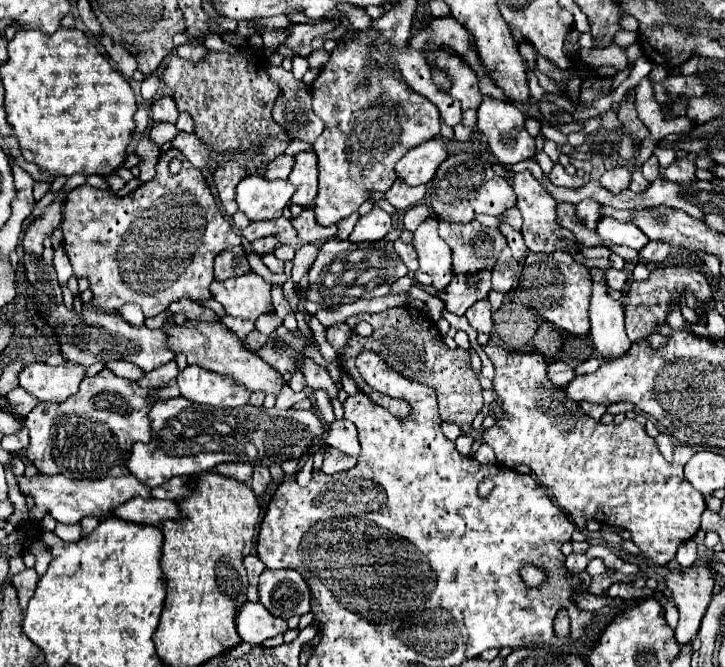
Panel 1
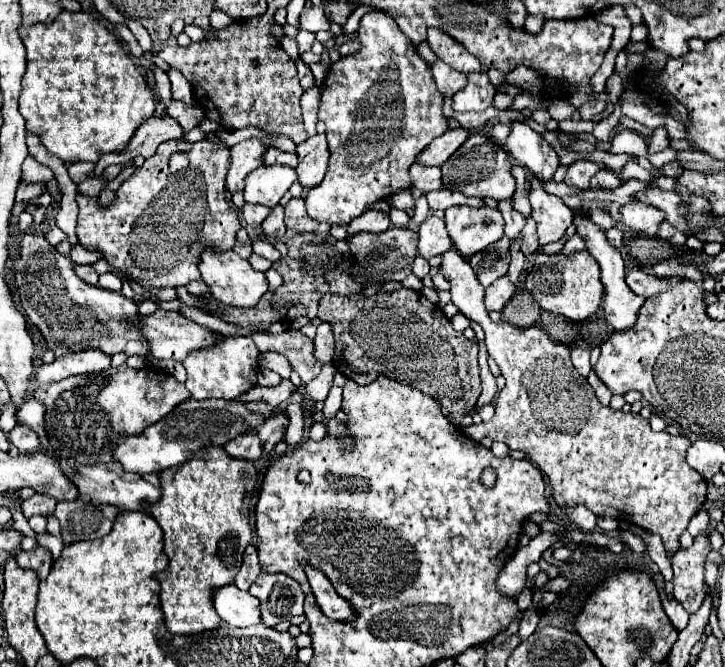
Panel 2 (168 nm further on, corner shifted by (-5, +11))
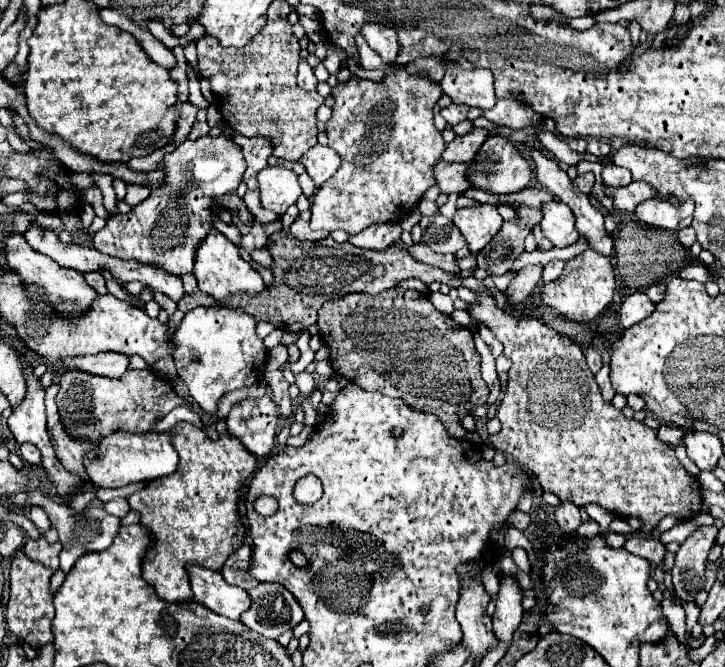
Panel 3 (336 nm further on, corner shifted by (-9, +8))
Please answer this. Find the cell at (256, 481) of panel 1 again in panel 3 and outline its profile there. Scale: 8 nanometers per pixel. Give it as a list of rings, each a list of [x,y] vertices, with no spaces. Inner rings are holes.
[[[267,371],[265,381],[269,385],[269,393],[273,395],[273,399],[281,411],[281,417],[289,419],[293,409],[291,409],[291,399],[289,399],[289,383],[285,381],[283,373],[281,371]]]

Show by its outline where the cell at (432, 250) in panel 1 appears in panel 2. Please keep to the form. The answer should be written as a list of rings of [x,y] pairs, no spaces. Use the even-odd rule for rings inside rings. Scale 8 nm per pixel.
[[[453,246],[443,252],[441,258],[443,262],[439,266],[439,272],[451,284],[451,302],[459,308],[461,314],[481,324],[481,328],[485,330],[487,352],[497,362],[505,378],[505,388],[499,390],[495,402],[495,416],[489,422],[471,424],[463,428],[463,432],[475,442],[479,442],[483,436],[491,436],[493,440],[505,442],[511,450],[523,450],[531,464],[535,464],[549,480],[553,488],[553,498],[561,508],[583,504],[595,516],[609,516],[619,522],[629,522],[643,530],[659,534],[669,554],[681,550],[679,536],[685,532],[689,520],[701,510],[707,500],[707,482],[685,462],[685,452],[689,450],[691,440],[685,436],[669,436],[665,430],[653,432],[649,422],[641,414],[601,406],[595,398],[593,388],[571,366],[567,346],[551,340],[541,328],[535,326],[525,330],[505,322],[491,322],[487,310],[483,308],[485,290],[479,284],[473,268],[469,268],[469,262],[465,262],[465,258]]]

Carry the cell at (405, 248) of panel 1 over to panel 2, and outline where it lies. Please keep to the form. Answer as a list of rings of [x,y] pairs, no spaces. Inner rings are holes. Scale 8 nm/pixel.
[[[431,216],[431,220],[425,220],[419,226],[419,240],[417,240],[417,254],[425,260],[441,254],[451,246],[451,238],[445,230],[445,222],[441,218]]]

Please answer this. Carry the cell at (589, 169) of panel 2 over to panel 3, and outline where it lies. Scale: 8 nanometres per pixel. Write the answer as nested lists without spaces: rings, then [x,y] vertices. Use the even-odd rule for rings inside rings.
[[[593,173],[577,175],[577,177],[573,179],[573,185],[575,185],[575,187],[581,191],[581,193],[585,193],[585,195],[589,195],[589,193],[591,193],[593,183],[595,183],[595,175],[593,175]]]

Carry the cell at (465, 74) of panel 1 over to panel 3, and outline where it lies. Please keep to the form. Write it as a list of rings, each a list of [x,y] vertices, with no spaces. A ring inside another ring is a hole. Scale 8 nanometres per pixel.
[[[451,103],[449,107],[441,109],[441,115],[453,127],[453,125],[457,125],[457,123],[467,119],[467,111],[469,111],[469,107],[455,107],[455,103]]]

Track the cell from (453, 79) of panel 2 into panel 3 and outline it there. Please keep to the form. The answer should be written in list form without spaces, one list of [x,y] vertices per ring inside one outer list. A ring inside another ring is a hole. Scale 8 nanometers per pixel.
[[[449,65],[441,79],[441,89],[455,105],[491,109],[497,103],[493,93],[493,73],[489,69],[461,69]]]

